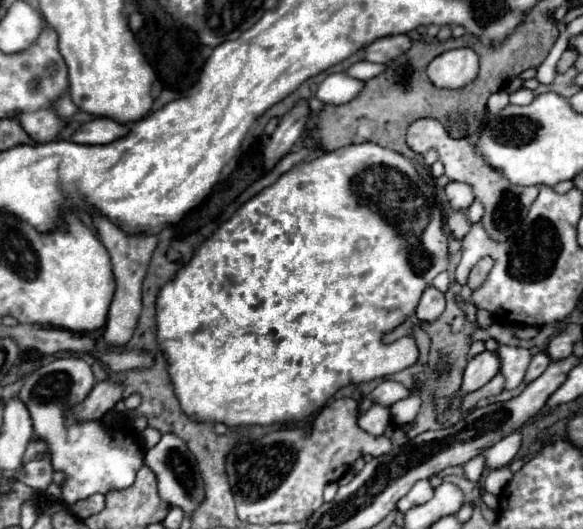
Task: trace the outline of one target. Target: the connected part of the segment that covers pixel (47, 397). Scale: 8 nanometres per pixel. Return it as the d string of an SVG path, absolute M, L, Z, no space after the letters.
M62 357L48 365L42 365L34 373L30 373L16 399L22 401L30 413L34 439L44 441L48 445L48 457L54 471L64 473L62 495L66 503L82 501L94 493L106 495L114 489L126 489L134 483L138 469L144 463L144 451L140 447L138 435L114 431L104 427L102 423L76 423L72 411L82 405L82 401L90 395L96 381L92 375L92 367L88 359L82 357Z

